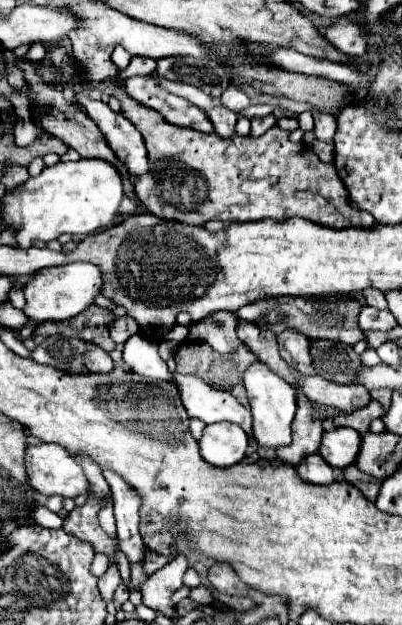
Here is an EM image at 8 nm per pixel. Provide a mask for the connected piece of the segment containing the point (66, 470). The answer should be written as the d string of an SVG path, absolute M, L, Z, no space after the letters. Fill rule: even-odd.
M38 444L38 446L28 446L24 454L24 466L28 474L28 482L34 490L38 490L44 496L58 494L62 498L76 498L80 494L88 492L88 480L82 474L80 464L76 458L72 458L62 446L58 444Z

